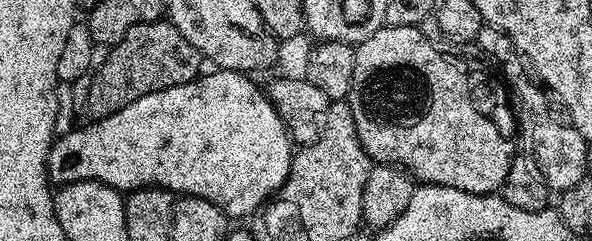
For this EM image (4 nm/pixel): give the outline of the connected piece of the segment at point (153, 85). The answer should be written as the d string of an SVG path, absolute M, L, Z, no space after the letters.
M164 18L127 29L120 41L106 51L109 52L105 60L96 64L85 91L85 111L93 121L119 113L119 109L131 105L131 101L139 101L139 97L147 97L147 93L159 93L189 83L203 71L203 57L195 45L191 45L191 41L187 41L187 37Z

